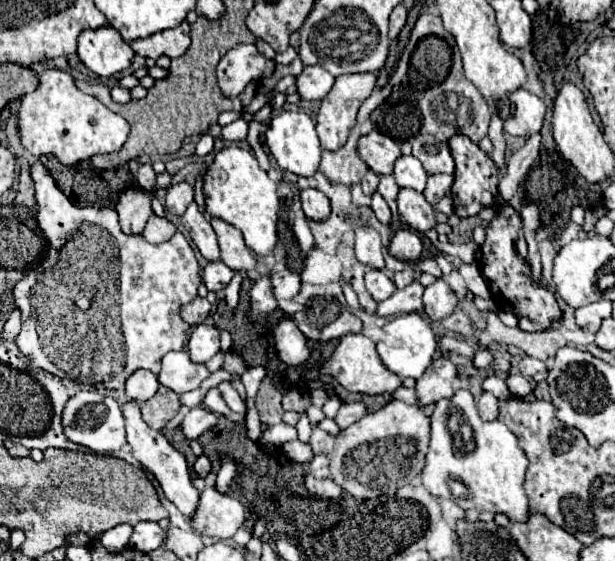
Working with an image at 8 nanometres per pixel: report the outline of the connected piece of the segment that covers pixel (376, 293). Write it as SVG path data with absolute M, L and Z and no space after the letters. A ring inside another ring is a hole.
M367 268L365 272L365 288L371 294L371 298L375 302L387 300L387 296L391 296L397 288L393 284L393 280L389 278L387 272L379 272L375 268Z

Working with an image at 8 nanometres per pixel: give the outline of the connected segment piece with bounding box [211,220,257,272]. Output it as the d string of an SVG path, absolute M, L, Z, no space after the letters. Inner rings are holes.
M211 220L211 226L215 228L219 250L221 250L221 262L225 262L229 268L237 272L249 272L255 268L255 258L251 250L243 244L243 236L237 228L231 228L231 224L223 224L223 220Z

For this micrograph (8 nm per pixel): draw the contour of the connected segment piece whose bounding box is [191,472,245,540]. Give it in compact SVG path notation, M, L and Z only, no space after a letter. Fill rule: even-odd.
M215 474L205 478L205 490L199 496L191 526L197 534L213 538L233 538L245 516L245 507L239 500L215 492Z

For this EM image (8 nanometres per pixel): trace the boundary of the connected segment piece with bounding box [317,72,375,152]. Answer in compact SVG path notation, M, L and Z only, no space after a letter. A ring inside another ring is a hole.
M371 72L359 74L359 76L347 74L347 76L339 76L335 80L333 88L323 98L323 102L319 106L319 112L317 112L317 134L319 134L323 150L331 150L333 152L333 150L339 150L347 142L349 132L355 126L357 110L371 96L373 88L375 88L375 74L371 74Z

